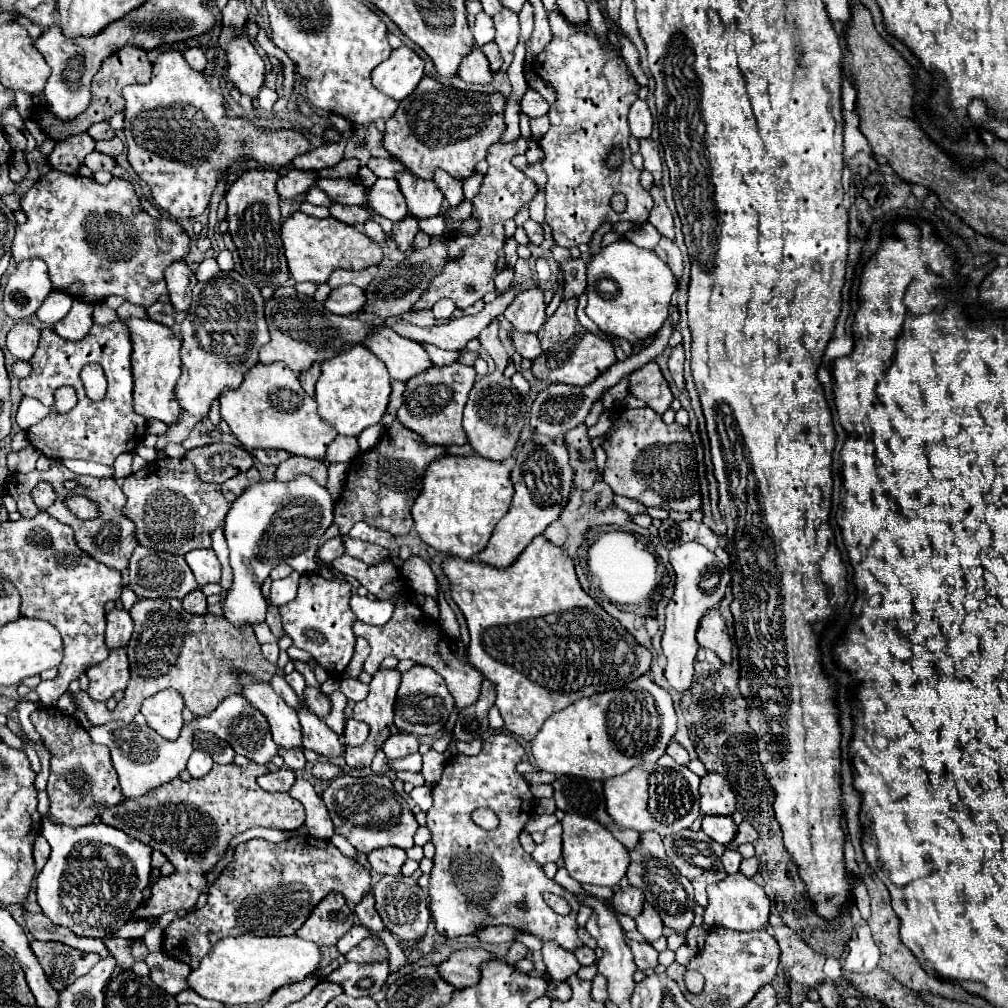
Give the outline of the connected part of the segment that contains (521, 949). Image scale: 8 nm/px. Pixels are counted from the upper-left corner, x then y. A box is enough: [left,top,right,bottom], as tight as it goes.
[506,941,528,965]

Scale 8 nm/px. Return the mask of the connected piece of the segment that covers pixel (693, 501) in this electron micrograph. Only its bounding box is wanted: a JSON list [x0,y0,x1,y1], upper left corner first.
[602,405,700,513]

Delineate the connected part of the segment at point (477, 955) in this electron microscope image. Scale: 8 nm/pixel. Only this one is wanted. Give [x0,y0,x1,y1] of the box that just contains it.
[438,949,494,989]

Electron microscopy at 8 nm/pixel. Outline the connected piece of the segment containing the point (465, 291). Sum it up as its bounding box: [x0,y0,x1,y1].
[412,137,534,311]

